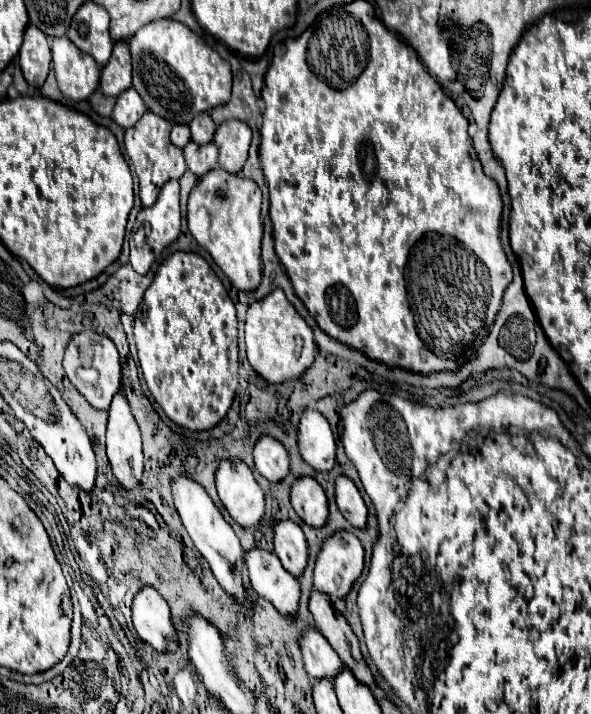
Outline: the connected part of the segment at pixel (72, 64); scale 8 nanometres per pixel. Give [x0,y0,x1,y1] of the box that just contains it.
[52,36,100,102]

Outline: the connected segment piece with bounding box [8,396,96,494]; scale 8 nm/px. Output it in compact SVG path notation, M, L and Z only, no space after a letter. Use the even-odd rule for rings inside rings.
M8 396L8 404L12 406L16 418L20 418L28 430L30 430L30 436L46 450L46 454L52 458L56 470L60 472L60 476L70 484L70 486L76 486L84 492L92 492L94 490L94 480L96 480L96 456L94 456L94 450L92 450L92 442L84 430L84 426L80 424L80 420L72 414L72 410L66 406L64 400L56 398L56 408L58 408L58 414L60 414L60 420L58 422L44 422L32 414L28 414L28 410L24 410L12 396Z

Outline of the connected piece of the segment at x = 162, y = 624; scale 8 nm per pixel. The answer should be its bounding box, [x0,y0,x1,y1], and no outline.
[132,586,178,652]

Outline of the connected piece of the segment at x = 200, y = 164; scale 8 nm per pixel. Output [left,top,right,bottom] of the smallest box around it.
[184,142,218,176]

